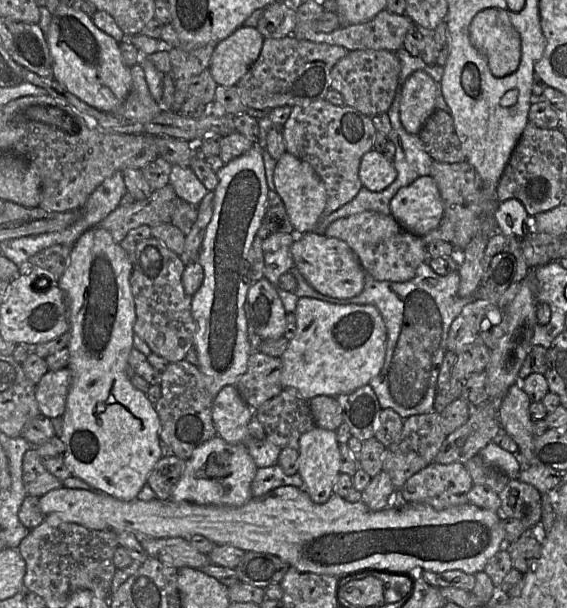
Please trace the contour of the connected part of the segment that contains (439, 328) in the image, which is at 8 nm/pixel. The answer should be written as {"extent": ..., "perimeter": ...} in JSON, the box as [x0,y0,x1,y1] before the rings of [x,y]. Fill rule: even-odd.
{"extent":[347,260,473,419],"perimeter":[[[427,260],[417,267],[415,276],[408,281],[378,281],[367,275],[363,291],[356,297],[347,299],[347,304],[374,305],[385,323],[387,340],[384,365],[380,373],[369,381],[382,409],[392,409],[403,419],[435,411],[434,401],[439,370],[448,350],[447,339],[450,326],[464,306],[473,300],[473,297],[460,297],[460,285],[461,278],[458,271],[439,275],[430,267]]]}

